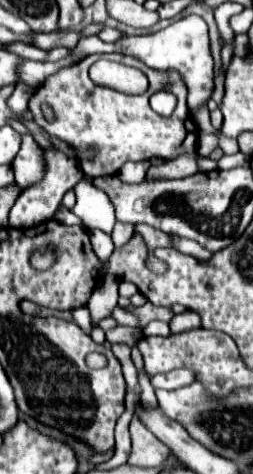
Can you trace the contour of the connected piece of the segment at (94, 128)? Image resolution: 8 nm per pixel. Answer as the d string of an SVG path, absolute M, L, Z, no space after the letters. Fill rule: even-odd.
M90 55L86 59L80 59L78 63L72 63L52 75L48 75L44 79L44 83L40 83L36 87L36 91L32 93L28 107L34 115L34 121L48 131L52 137L58 137L62 141L66 141L72 149L76 149L76 155L84 155L84 153L94 153L92 157L80 157L80 165L82 171L86 175L90 175L92 179L96 177L104 177L104 175L116 175L120 171L120 167L128 161L142 161L148 157L166 157L166 159L176 159L180 155L192 155L198 163L198 171L214 171L218 169L218 163L212 161L210 157L202 157L196 153L196 125L190 119L190 111L188 111L188 103L186 103L186 87L180 79L180 75L176 71L152 71L150 67L144 67L144 63L140 63L138 59L128 59L124 55ZM98 59L114 59L126 65L134 65L136 69L140 69L148 81L150 87L142 93L142 95L126 95L120 91L114 91L110 87L102 87L92 83L92 79L88 77L88 69L94 61ZM162 87L172 87L174 95L178 97L178 105L172 117L162 117L156 111L152 111L152 107L148 105L148 99L154 91L160 91ZM48 101L56 113L56 121L48 123L42 113L40 113L40 103ZM186 135L190 135L190 147L182 147Z

